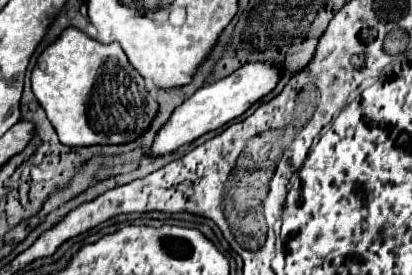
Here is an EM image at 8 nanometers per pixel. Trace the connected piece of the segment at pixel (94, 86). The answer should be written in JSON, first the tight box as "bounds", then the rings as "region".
{"bounds":[32,27,158,145],"region":[[[70,27],[40,57],[32,71],[32,91],[44,107],[62,145],[124,145],[140,137],[158,115],[158,103],[118,43],[102,45]]]}

